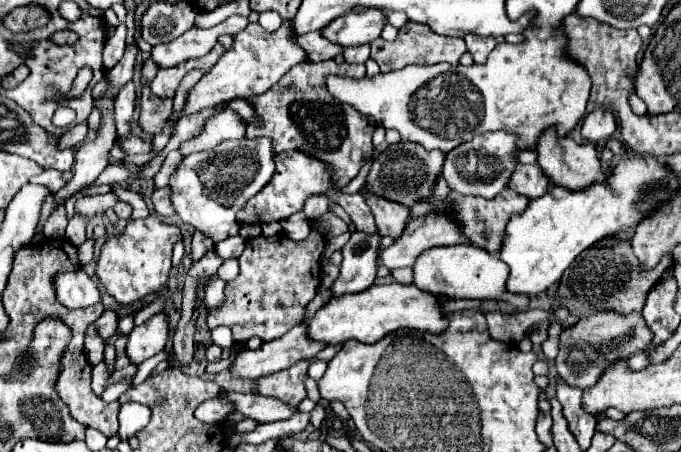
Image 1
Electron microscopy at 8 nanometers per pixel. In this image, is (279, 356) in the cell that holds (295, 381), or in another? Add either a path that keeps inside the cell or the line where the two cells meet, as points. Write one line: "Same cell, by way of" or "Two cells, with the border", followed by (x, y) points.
Two cells, with the border (258, 380), (265, 375), (284, 371), (303, 359), (310, 360)

